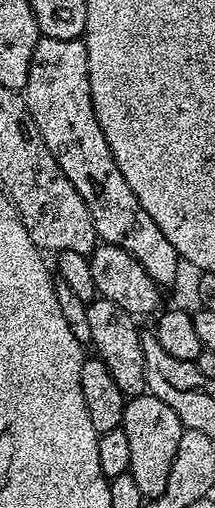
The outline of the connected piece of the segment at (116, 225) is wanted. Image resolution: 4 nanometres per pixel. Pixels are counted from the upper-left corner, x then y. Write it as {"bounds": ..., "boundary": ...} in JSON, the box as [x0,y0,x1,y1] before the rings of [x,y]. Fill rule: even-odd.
{"bounds":[23,36,183,286],"boundary":[[[42,36],[35,46],[35,54],[31,54],[31,70],[27,74],[23,95],[43,142],[47,142],[47,150],[51,150],[55,162],[59,162],[59,170],[67,174],[67,182],[79,190],[79,198],[83,198],[91,214],[91,222],[95,222],[98,241],[119,246],[119,250],[127,250],[127,254],[131,254],[131,258],[135,258],[135,262],[139,262],[159,286],[175,283],[177,267],[182,267],[183,261],[177,255],[175,246],[167,242],[167,234],[155,226],[155,218],[151,218],[151,214],[139,206],[139,198],[135,198],[135,190],[127,186],[127,178],[123,178],[123,170],[119,170],[111,154],[111,146],[107,146],[107,138],[103,138],[103,130],[95,118],[84,39],[64,40]]]}

